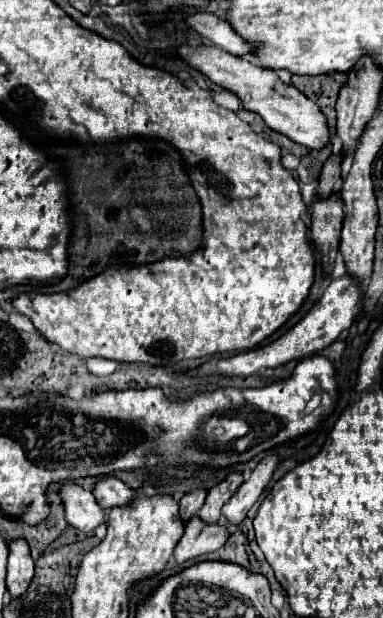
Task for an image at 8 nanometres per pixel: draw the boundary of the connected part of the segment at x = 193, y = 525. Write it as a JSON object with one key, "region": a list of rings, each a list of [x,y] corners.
{"region":[[[199,516],[191,518],[191,522],[187,522],[185,526],[185,534],[181,536],[179,544],[175,546],[175,560],[181,564],[189,558],[197,558],[201,554],[209,554],[219,550],[225,540],[227,540],[227,524],[207,524],[203,522]]]}

